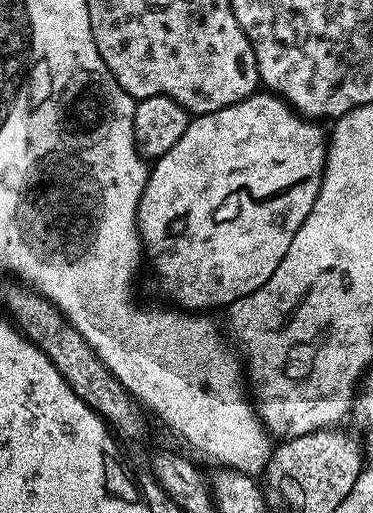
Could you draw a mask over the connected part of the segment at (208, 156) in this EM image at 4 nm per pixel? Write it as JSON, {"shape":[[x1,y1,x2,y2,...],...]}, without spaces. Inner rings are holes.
{"shape":[[264,89,259,94,246,97,226,109,195,116,189,122,186,133,182,133,182,138,174,145,174,149,170,149,170,153,151,164,148,181,136,210,136,227,140,231,140,241,144,245,147,258,152,258,153,265,160,267,156,271,156,279,160,282,161,289,173,299,171,302,177,308,189,313,208,313,211,312,211,307,227,309,234,301,262,289,262,285,266,285,266,281,274,277,274,269,278,269,282,257,286,257,286,249,290,249,294,233,298,233,298,229,302,229,302,221,310,217,310,209,314,209,314,201,318,201,318,189,322,189,329,136,320,127,323,126,319,122,304,118,297,111,293,111,285,99]]}

